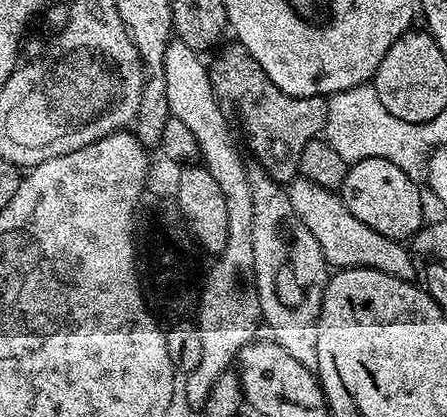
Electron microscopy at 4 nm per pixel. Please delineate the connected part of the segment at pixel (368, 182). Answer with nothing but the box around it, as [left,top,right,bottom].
[338,157,426,243]

